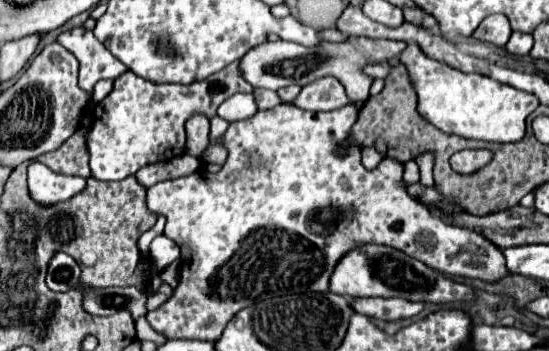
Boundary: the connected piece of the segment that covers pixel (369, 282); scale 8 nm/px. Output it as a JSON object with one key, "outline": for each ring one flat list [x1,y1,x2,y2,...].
{"outline":[[377,244,361,246,359,250,353,250,347,256,343,256,341,262,335,266,335,272,329,282,329,290,349,298,371,298,371,296,405,298,411,302,435,302,435,304,477,300,475,290,471,286,455,282,395,248,377,246]]}

